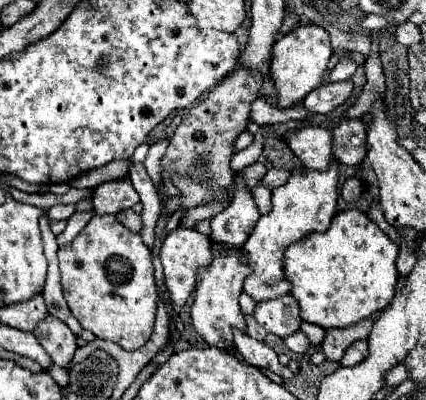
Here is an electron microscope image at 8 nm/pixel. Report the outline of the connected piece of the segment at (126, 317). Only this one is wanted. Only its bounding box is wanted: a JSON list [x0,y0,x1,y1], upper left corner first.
[59,214,157,350]

